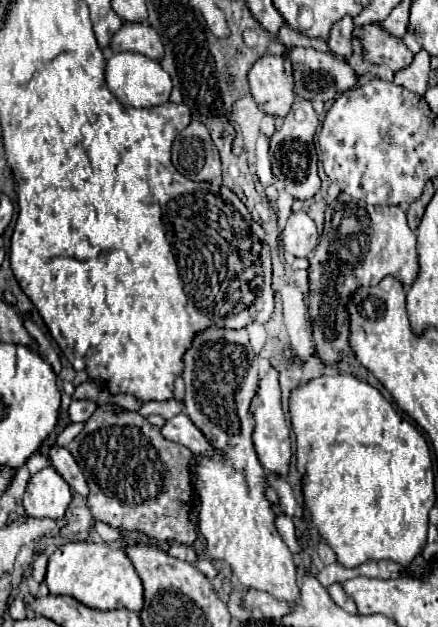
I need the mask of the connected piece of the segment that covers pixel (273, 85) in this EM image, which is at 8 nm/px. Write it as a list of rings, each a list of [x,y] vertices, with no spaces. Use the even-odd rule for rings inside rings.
[[[264,55],[248,73],[254,101],[268,115],[284,115],[296,101],[292,61],[286,55]]]

